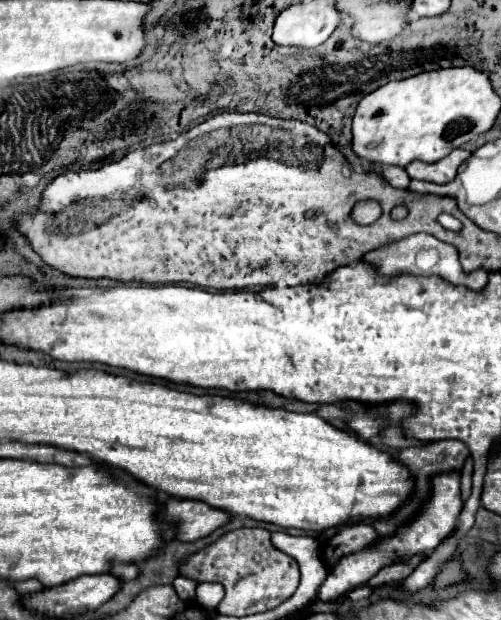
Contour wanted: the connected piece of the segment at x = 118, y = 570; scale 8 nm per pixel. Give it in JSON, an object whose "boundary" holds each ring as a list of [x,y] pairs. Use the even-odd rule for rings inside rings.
{"boundary":[[[114,563],[110,569],[110,575],[114,575],[118,581],[130,581],[138,577],[138,566],[134,563]]]}

